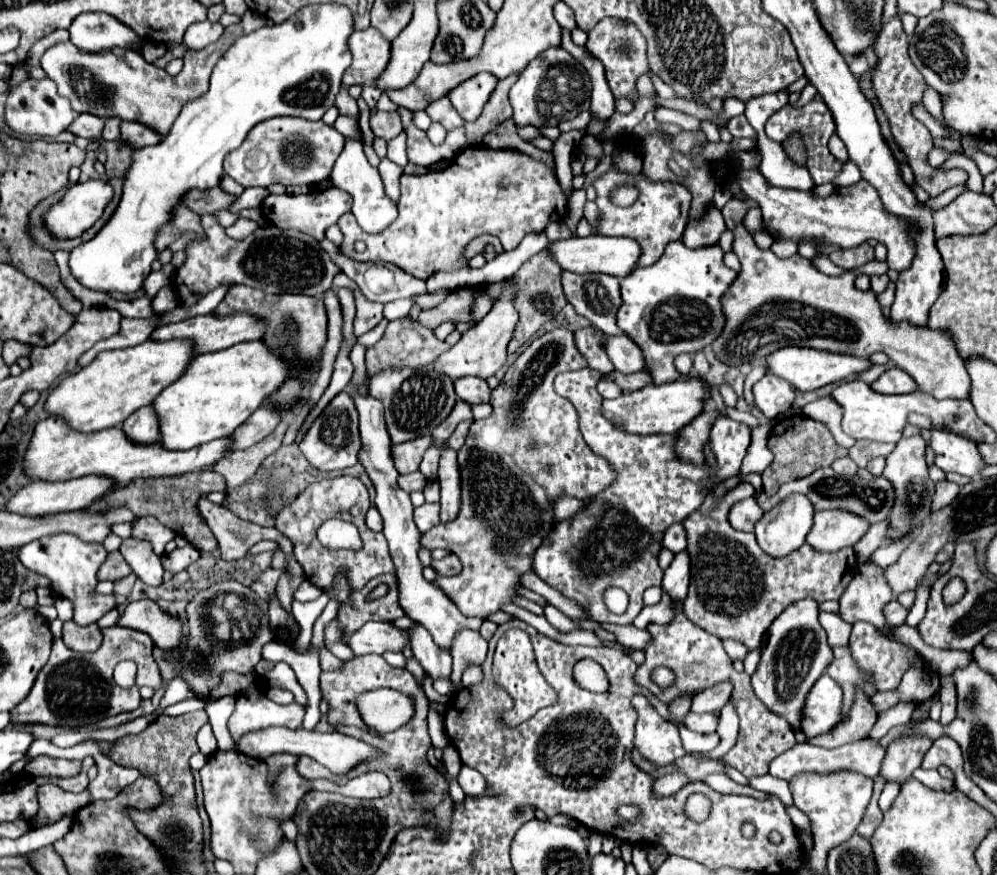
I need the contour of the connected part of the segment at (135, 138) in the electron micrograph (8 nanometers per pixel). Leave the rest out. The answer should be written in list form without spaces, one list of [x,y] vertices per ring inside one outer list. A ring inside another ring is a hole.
[[[123,121],[121,123],[121,139],[125,139],[133,149],[145,147],[145,145],[155,145],[161,141],[161,135],[153,131],[147,125],[141,125],[137,121]]]

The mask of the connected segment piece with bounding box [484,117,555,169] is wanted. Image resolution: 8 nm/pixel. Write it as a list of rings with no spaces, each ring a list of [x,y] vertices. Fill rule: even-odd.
[[[512,117],[499,127],[499,129],[485,135],[484,144],[492,149],[518,149],[533,159],[542,161],[550,169],[555,169],[552,152],[542,151],[533,146],[530,142],[523,140],[517,133]]]

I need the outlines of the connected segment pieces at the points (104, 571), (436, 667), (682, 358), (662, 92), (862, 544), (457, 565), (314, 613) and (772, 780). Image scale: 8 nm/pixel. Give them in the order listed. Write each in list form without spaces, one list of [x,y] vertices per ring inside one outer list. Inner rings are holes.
[[[111,551],[111,553],[107,555],[107,559],[105,559],[105,563],[101,565],[97,577],[99,577],[99,581],[105,581],[105,579],[117,581],[117,579],[127,577],[129,573],[131,573],[131,567],[129,567],[127,561],[123,559],[123,555],[121,555],[119,551]]]
[[[419,625],[411,629],[411,649],[415,659],[421,663],[421,667],[433,681],[445,679],[451,675],[451,655],[447,655],[447,651],[439,649],[433,643],[425,627]]]
[[[683,353],[675,358],[674,364],[681,375],[687,375],[690,373],[693,366],[692,357],[687,353]]]
[[[651,73],[651,77],[653,77],[655,83],[659,83],[659,85],[655,85],[655,89],[657,89],[657,95],[659,95],[661,99],[677,99],[679,97],[679,95],[675,95],[675,91],[673,91],[667,83],[663,83],[657,75]]]
[[[881,521],[871,525],[869,531],[857,542],[854,550],[857,556],[857,563],[861,564],[868,560],[869,556],[880,547],[887,545],[887,534],[889,532],[889,523]]]
[[[453,553],[439,559],[439,561],[431,561],[431,565],[437,569],[439,575],[457,575],[461,571],[461,561]]]
[[[323,593],[319,599],[307,601],[307,603],[299,603],[297,599],[293,599],[293,603],[291,603],[291,613],[293,613],[293,617],[297,619],[297,623],[299,623],[301,629],[303,629],[303,633],[299,635],[295,653],[303,653],[305,645],[311,641],[311,627],[313,627],[315,619],[319,617],[319,613],[323,611],[323,607],[327,605],[327,601],[329,601],[327,593]]]
[[[763,775],[763,777],[749,779],[749,785],[753,789],[757,789],[757,791],[765,791],[765,793],[777,795],[785,805],[793,805],[791,791],[789,791],[789,785],[787,785],[785,779],[779,779],[779,777],[773,777],[773,775]]]

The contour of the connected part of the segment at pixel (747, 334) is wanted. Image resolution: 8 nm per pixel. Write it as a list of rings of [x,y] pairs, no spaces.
[[[737,225],[733,233],[733,253],[741,261],[741,271],[721,299],[727,325],[721,337],[711,343],[719,361],[725,365],[751,363],[787,345],[813,347],[865,359],[875,351],[883,351],[903,371],[913,375],[921,391],[935,399],[969,399],[971,379],[949,331],[933,331],[909,323],[899,323],[897,327],[883,317],[873,291],[855,287],[855,275],[886,274],[887,261],[875,259],[845,275],[829,277],[815,269],[809,259],[799,255],[781,259],[771,249],[759,249],[743,225]]]

